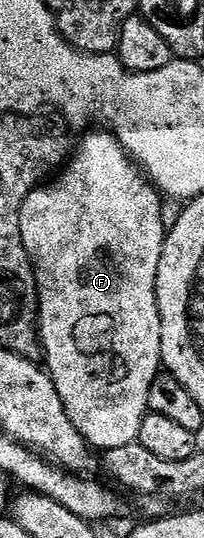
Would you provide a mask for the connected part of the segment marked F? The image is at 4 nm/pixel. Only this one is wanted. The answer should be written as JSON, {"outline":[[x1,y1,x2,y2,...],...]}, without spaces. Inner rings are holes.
{"outline":[[94,129,86,134,90,133,91,135,83,137,79,147,77,144,76,150,69,156,61,174,53,181,36,188,26,198,20,209,20,237,30,258,30,266,34,269,34,280,38,283,38,325,36,330,40,340,41,354,43,356,46,354,45,370,56,385,56,393,60,393,60,401,74,428,86,438,86,442,90,444,91,448,104,453,108,449,116,449,120,445,137,443,140,425,148,413,148,389,152,389,152,381,160,374,162,367,162,330,160,329,160,309,156,297,156,277,160,269,162,250,166,244,168,223,162,220,163,196,146,178,138,164,127,155,113,134,102,129]]}

